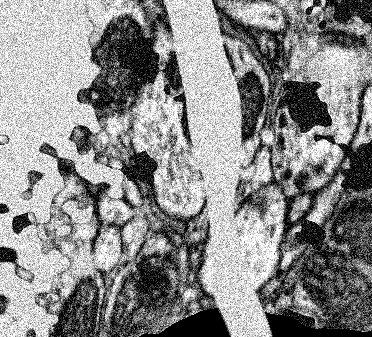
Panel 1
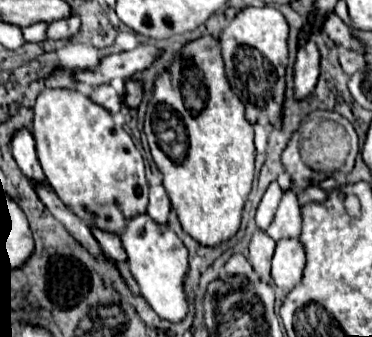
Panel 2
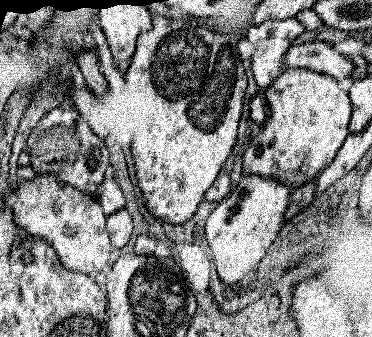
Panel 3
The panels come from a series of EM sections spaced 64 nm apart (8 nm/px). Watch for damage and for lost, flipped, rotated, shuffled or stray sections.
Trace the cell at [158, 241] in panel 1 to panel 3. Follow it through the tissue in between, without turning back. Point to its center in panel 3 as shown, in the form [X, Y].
[144, 246]

